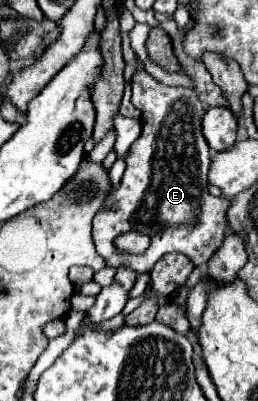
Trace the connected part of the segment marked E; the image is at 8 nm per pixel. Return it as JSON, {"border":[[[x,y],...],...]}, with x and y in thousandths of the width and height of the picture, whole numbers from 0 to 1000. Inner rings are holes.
{"border":[[[566,177],[527,182],[512,197],[512,257],[550,277],[550,337],[504,367],[504,387],[488,397],[496,416],[481,426],[465,466],[419,491],[419,516],[388,526],[364,546],[372,621],[426,666],[488,661],[535,681],[581,676],[636,631],[705,631],[760,666],[783,666],[853,616],[853,601],[884,576],[876,531],[891,521],[891,496],[822,491],[806,481],[798,441],[806,441],[814,387],[806,387],[806,357],[775,317],[775,297],[791,287],[783,257],[767,252],[752,222],[651,217],[605,202],[589,187],[566,187]],[[488,576],[550,576],[550,586],[581,591],[581,616],[550,636],[504,636],[457,626],[442,596]]]}

